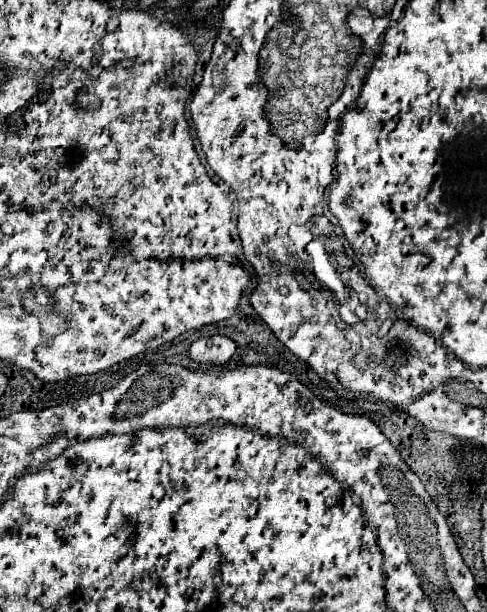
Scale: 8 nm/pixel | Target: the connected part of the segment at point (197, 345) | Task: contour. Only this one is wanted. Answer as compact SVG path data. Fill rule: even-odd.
M210 336L192 342L188 356L198 364L212 364L214 370L222 370L224 364L236 354L236 344L226 336Z

